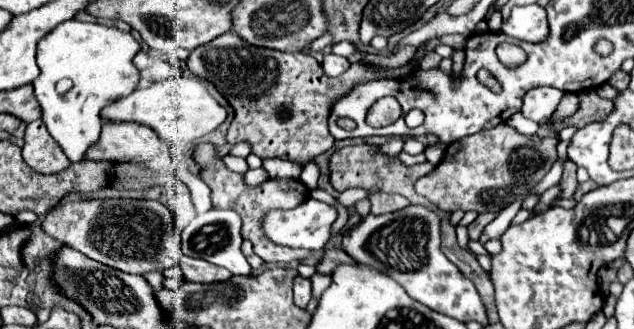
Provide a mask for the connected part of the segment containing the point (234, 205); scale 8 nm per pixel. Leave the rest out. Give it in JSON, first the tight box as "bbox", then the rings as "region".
{"bbox":[194,142,312,262],"region":[[[202,142],[202,144],[196,146],[194,160],[200,166],[198,176],[212,190],[212,206],[214,208],[230,208],[230,210],[236,210],[240,214],[240,218],[242,218],[242,238],[252,242],[254,252],[264,262],[292,262],[292,260],[306,260],[308,256],[312,256],[310,250],[294,250],[294,248],[286,248],[286,246],[278,246],[278,244],[270,242],[266,238],[264,230],[262,230],[262,220],[270,210],[296,208],[300,202],[304,202],[308,198],[310,192],[300,180],[266,180],[258,186],[248,186],[244,182],[244,174],[238,174],[238,172],[232,172],[232,170],[226,168],[216,146],[210,144],[210,142]]]}

